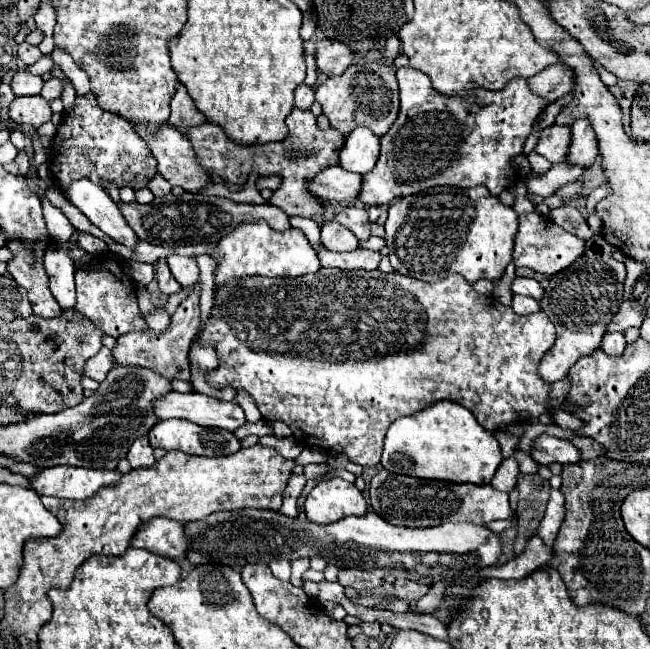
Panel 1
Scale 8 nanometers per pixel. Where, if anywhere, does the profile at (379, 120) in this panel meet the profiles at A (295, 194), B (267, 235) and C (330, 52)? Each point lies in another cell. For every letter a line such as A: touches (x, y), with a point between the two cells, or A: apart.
A: touches (338, 131)
B: apart
C: touches (341, 73)

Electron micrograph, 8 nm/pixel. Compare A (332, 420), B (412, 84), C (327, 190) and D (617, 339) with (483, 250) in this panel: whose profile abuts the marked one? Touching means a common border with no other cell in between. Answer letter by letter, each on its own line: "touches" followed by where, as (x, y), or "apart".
A: touches (438, 280)
B: touches (447, 185)
C: apart
D: apart

